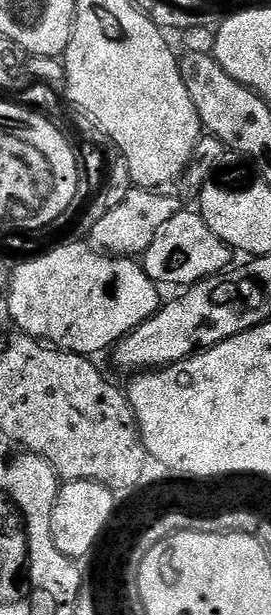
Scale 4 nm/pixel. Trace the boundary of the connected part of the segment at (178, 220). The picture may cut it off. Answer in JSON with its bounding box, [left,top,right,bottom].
[142,211,234,287]

